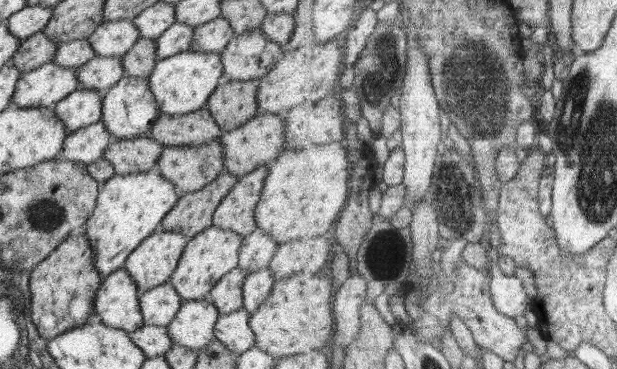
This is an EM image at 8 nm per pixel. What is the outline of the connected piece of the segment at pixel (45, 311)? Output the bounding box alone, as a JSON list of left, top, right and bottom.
[31,231,101,340]

